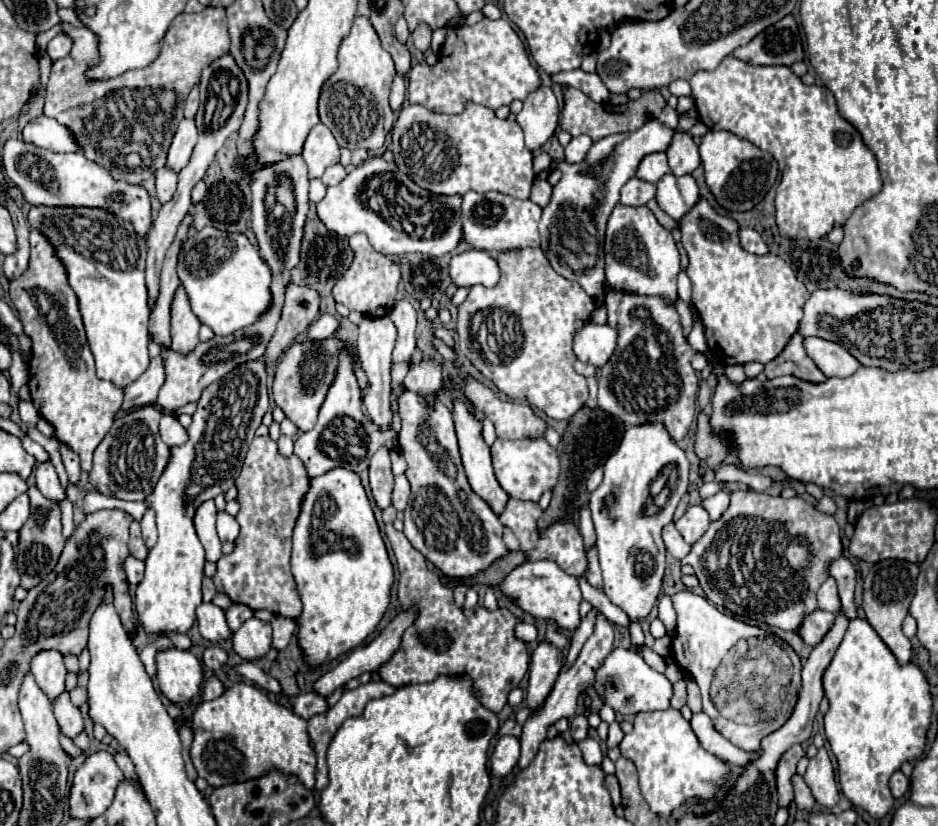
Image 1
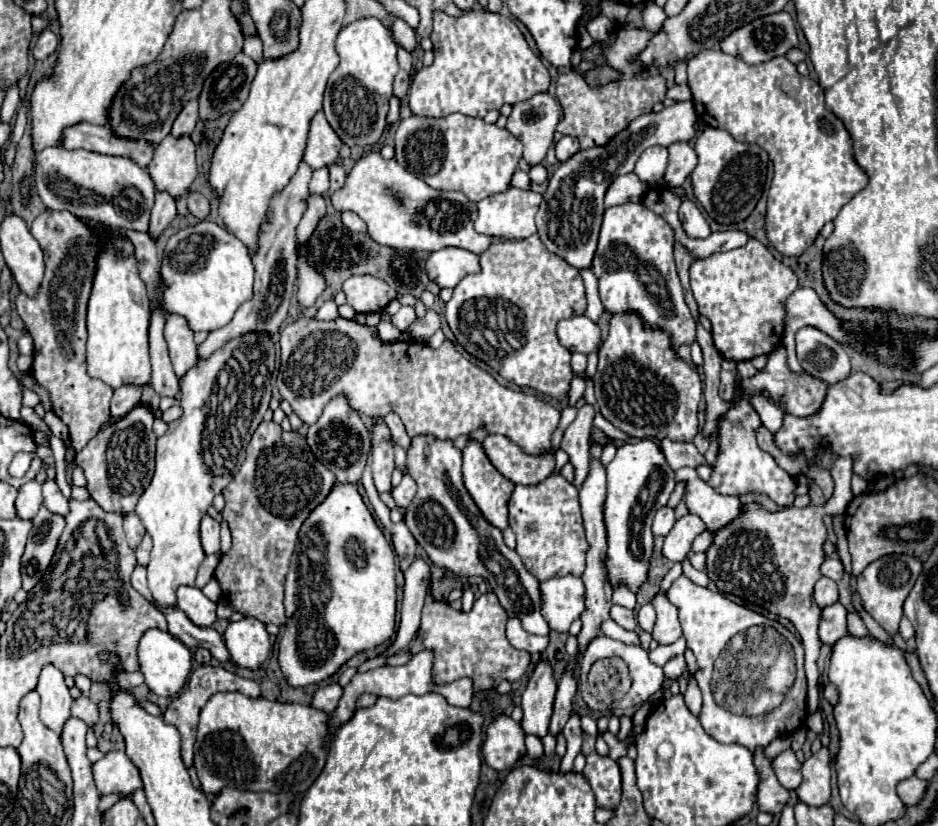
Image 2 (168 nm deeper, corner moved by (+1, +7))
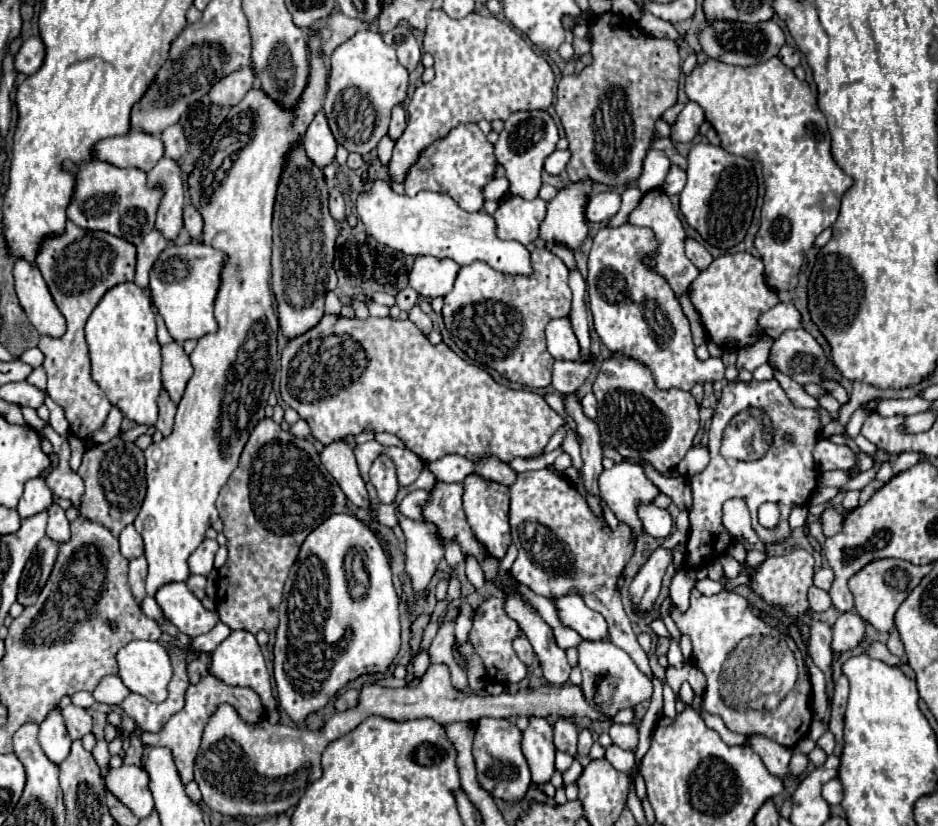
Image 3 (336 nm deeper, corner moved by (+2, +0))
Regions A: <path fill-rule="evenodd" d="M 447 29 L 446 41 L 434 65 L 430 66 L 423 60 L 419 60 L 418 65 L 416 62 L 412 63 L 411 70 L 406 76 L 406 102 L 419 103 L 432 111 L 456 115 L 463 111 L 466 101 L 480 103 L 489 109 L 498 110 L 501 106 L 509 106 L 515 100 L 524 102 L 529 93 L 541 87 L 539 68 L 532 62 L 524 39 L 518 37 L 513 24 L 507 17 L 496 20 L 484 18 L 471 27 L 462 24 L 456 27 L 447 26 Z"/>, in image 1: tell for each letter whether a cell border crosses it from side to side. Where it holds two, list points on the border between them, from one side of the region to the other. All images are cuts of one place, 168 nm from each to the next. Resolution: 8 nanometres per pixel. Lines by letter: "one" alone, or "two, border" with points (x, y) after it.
A: one

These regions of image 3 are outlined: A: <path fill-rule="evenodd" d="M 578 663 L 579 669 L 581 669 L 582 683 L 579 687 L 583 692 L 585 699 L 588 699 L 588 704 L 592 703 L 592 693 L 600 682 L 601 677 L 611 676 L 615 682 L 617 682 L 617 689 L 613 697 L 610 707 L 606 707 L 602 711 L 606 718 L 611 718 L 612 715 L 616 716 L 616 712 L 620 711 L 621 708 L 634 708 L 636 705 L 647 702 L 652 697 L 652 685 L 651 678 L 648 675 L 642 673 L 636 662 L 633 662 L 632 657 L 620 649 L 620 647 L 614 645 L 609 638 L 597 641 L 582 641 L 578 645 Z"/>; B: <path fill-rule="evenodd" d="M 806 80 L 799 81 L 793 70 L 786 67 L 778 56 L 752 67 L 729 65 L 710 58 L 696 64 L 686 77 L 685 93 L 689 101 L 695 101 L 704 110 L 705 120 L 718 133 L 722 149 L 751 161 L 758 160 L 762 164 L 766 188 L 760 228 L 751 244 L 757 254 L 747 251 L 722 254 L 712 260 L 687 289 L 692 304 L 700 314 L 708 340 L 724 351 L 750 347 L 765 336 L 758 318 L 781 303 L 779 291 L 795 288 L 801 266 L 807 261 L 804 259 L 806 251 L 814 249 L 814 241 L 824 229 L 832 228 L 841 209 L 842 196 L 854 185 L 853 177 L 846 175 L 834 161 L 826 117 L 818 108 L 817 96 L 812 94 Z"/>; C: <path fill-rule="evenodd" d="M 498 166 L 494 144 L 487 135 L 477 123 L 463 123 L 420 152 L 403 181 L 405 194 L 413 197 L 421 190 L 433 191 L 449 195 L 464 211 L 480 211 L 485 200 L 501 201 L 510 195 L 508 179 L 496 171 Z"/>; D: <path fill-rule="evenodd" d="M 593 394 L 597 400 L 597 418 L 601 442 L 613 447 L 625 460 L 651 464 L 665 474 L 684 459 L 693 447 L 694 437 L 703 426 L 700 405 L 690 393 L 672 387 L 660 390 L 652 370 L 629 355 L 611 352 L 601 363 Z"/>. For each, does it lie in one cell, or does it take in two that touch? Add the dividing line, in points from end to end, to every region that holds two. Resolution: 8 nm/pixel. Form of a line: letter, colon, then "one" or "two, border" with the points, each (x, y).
A: one
B: two, border (756, 255), (763, 262), (765, 280), (777, 292)
C: two, border (496, 171), (483, 187), (485, 199)
D: one

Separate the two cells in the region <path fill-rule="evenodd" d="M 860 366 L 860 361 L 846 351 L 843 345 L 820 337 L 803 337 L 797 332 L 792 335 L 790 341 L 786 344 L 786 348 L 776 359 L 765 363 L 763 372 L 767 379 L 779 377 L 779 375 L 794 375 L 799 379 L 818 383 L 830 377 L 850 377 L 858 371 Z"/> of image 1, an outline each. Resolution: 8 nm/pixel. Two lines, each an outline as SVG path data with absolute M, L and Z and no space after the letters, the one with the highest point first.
M799 332L792 335L782 353L773 361L765 363L763 372L767 379L779 377L779 375L794 375L794 377L813 383L827 379L817 363L814 363L812 358L806 354L804 339L805 337Z
M805 337L804 344L806 354L817 363L826 378L850 377L861 366L860 361L839 343L820 337Z

